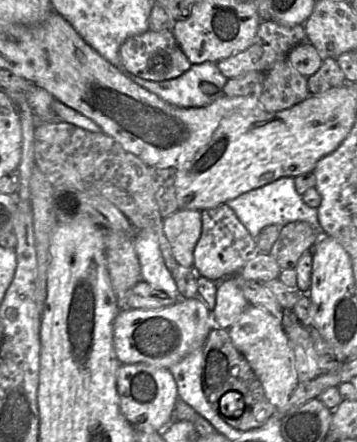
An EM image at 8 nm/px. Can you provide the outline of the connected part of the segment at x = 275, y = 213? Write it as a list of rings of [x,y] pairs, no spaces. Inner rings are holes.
[[[292,177],[279,178],[267,185],[230,199],[226,204],[234,211],[253,238],[256,238],[260,231],[268,225],[284,226],[295,221],[307,222],[318,231],[319,237],[323,235],[317,209],[303,202],[302,196],[295,189],[294,178]]]

